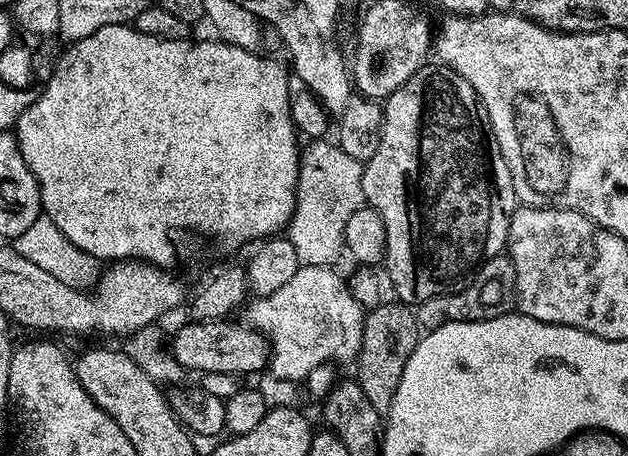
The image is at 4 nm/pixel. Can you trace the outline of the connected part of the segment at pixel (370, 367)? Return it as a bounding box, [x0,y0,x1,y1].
[357,303,421,415]

